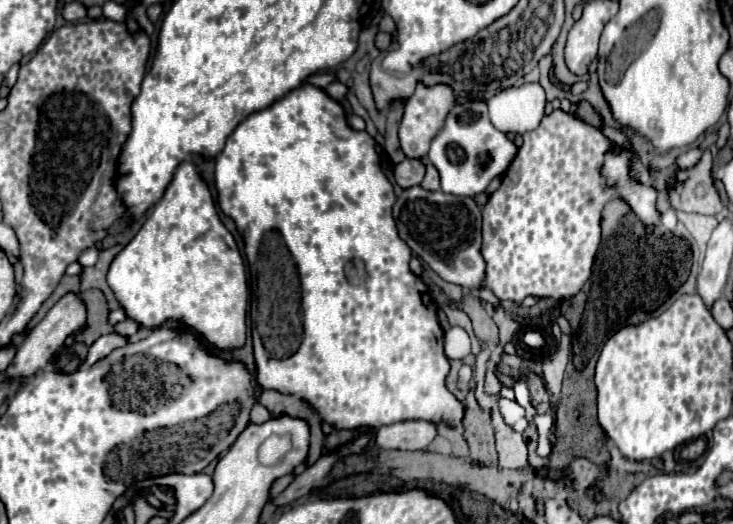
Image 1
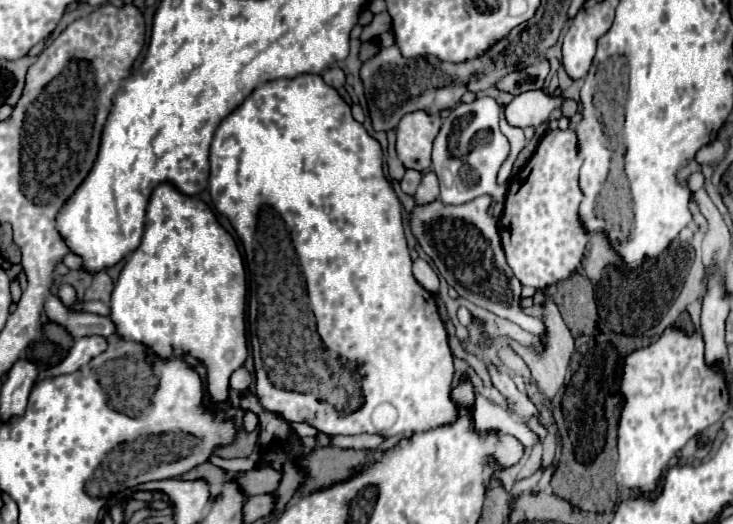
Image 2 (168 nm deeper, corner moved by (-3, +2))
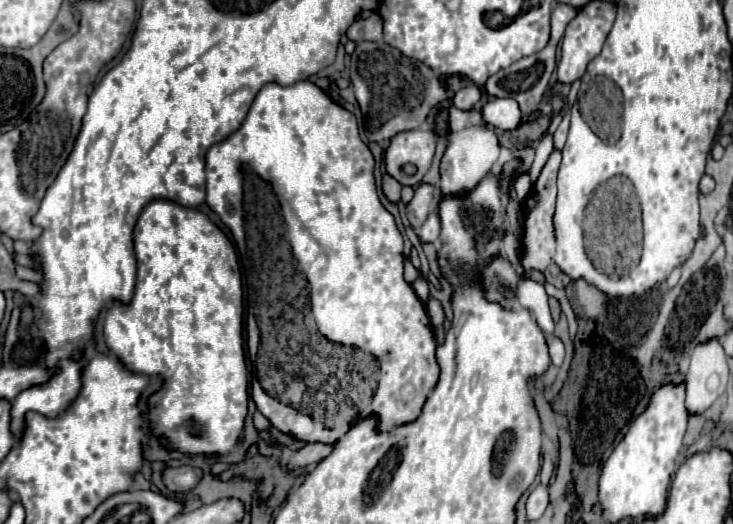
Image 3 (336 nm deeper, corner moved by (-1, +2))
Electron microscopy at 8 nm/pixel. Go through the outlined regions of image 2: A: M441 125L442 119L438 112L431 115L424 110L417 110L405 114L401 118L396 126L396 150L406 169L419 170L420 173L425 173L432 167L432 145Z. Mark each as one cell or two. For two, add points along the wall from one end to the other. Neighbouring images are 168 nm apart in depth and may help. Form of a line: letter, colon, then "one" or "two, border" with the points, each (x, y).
A: one

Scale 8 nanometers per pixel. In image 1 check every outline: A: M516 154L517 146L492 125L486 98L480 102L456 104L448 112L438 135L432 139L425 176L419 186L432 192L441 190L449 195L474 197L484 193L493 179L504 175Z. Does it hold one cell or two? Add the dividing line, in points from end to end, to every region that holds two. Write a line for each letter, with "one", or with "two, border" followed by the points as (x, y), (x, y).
A: two, border (428, 162), (437, 172), (441, 189)

